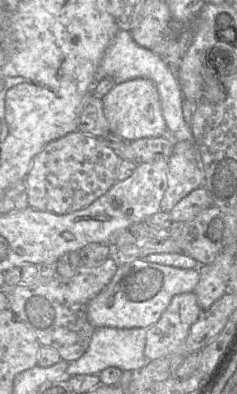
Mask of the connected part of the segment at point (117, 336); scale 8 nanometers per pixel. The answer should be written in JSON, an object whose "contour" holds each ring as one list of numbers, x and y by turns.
{"contour":[[95,328,86,352,77,360,68,362,66,377,76,375,96,374,108,367,117,367,122,371,137,371,141,369,148,360,144,356,146,342,145,328]]}

